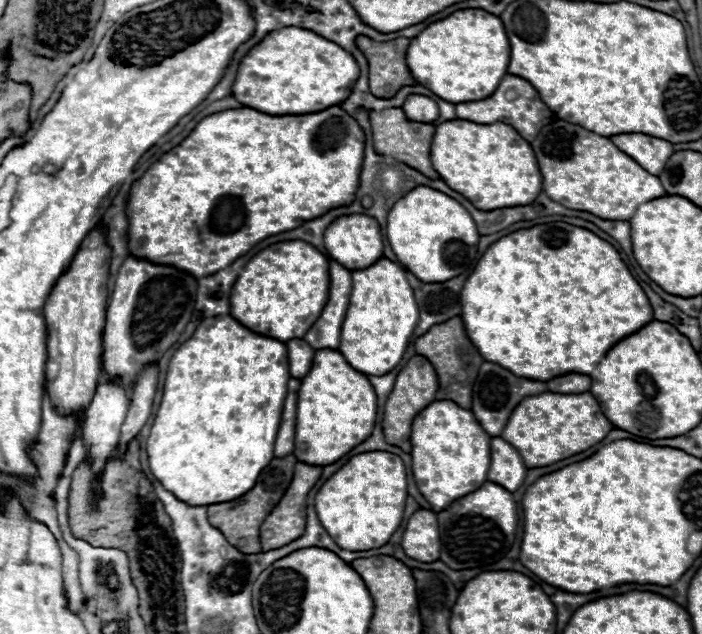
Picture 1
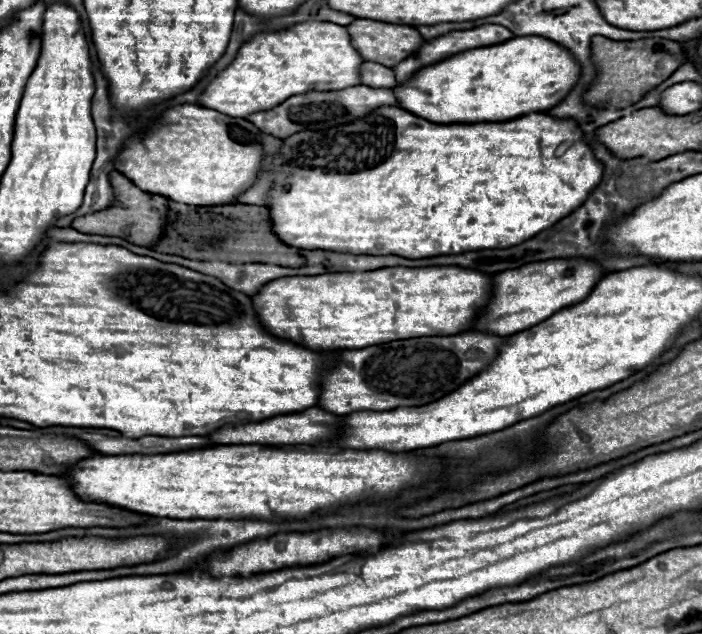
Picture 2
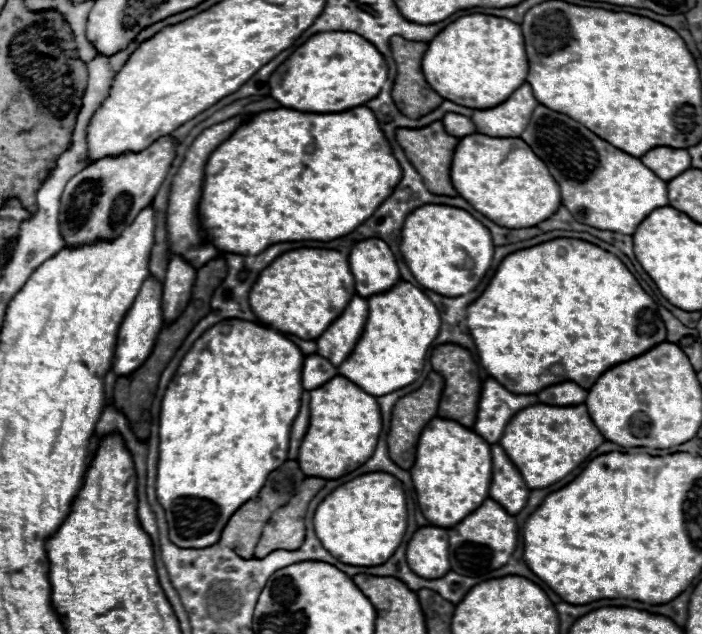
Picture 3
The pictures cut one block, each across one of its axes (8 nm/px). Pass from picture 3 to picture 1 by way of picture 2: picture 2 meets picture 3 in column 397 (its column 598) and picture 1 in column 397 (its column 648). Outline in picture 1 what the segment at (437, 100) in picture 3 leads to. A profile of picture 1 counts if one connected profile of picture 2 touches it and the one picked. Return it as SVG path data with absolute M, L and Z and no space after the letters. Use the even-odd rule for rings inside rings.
M366 36L356 38L356 46L368 60L370 66L370 92L378 98L394 96L400 86L412 86L412 78L406 66L408 38L396 38L392 42L374 42Z

